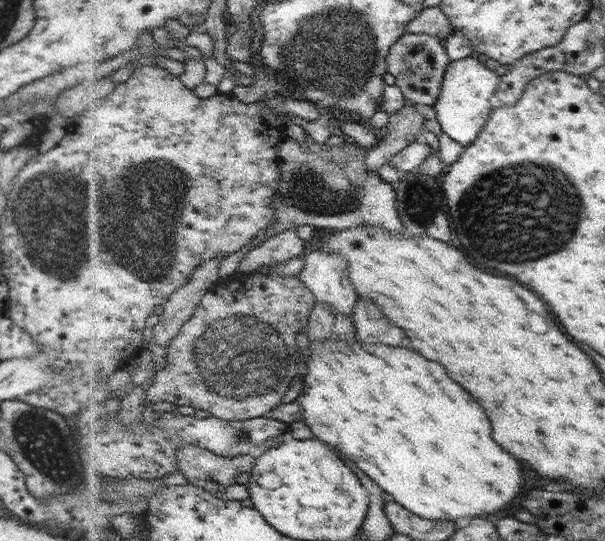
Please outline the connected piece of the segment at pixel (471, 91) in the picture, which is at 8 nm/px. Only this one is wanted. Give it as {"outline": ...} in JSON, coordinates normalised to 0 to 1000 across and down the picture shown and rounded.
{"outline":[[[780,104],[772,109],[750,109],[739,129],[729,179],[719,194],[734,244],[770,272],[788,261],[817,211],[812,183],[823,176],[830,153],[830,139],[825,139],[821,129],[808,126],[808,118],[805,120],[798,109]]]}

